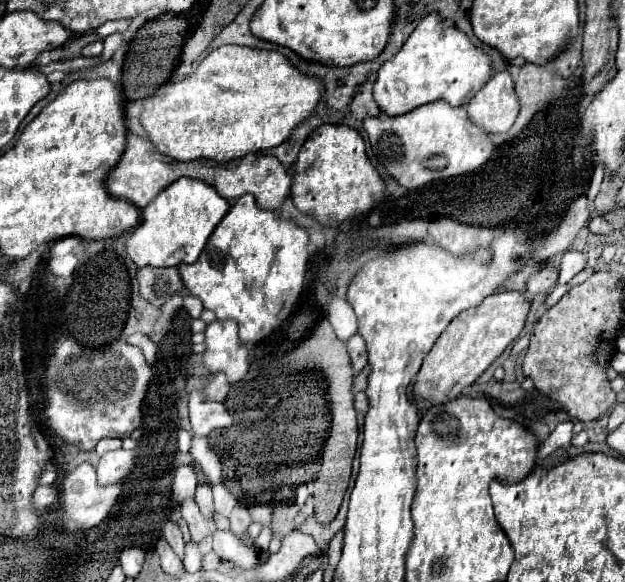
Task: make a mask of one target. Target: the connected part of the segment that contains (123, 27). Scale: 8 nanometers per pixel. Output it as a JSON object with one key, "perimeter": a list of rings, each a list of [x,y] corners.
{"perimeter":[[[107,21],[99,29],[95,29],[95,33],[107,37],[107,35],[113,35],[113,33],[125,33],[127,29],[129,29],[129,21]]]}

